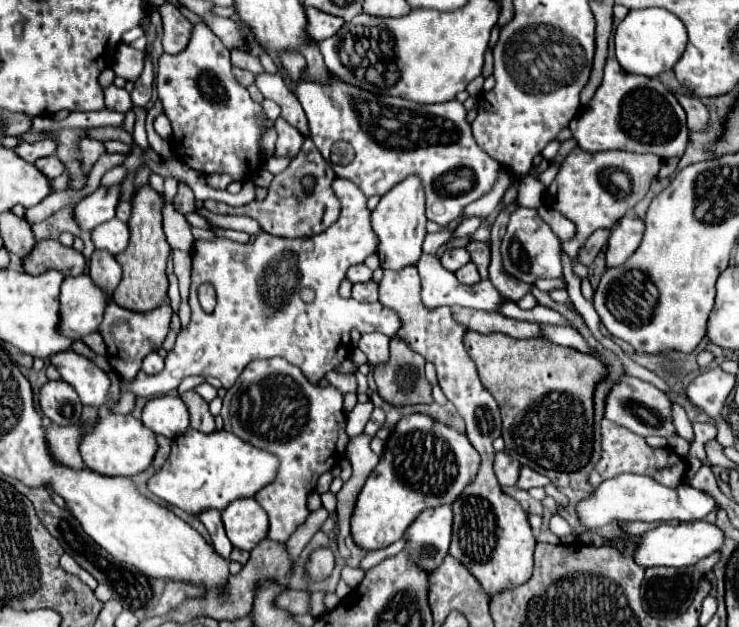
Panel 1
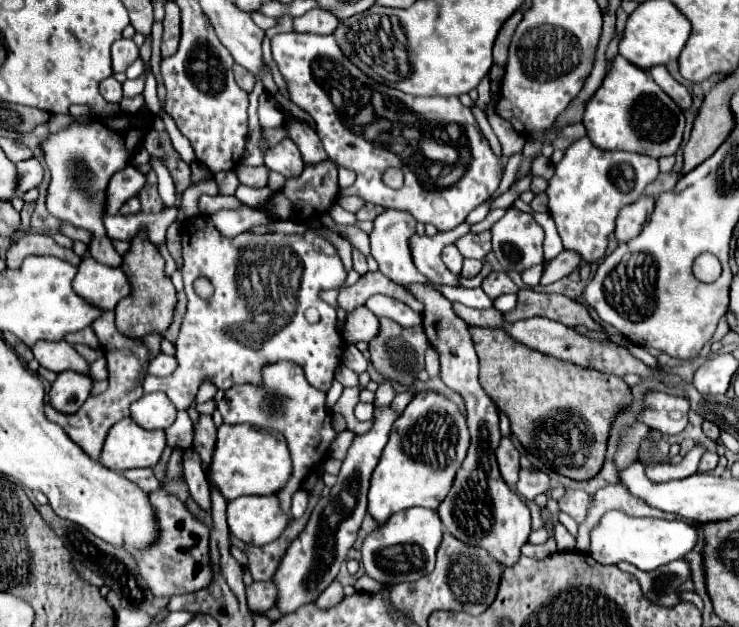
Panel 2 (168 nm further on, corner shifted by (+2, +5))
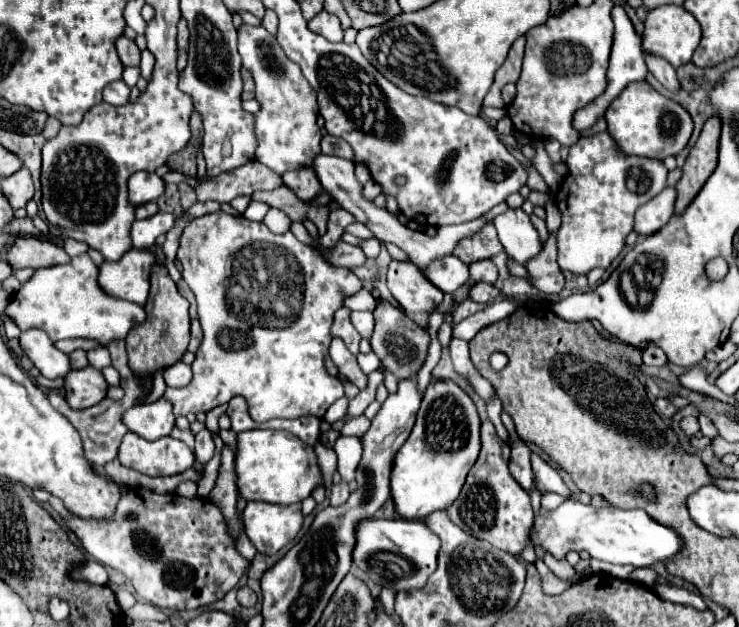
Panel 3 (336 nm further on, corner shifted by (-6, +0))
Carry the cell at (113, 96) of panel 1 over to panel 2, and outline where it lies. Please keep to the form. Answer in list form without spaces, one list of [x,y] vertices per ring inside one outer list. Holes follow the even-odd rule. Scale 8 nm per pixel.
[[[110,76],[110,78],[100,82],[100,94],[106,102],[118,104],[122,100],[122,84],[114,76]]]

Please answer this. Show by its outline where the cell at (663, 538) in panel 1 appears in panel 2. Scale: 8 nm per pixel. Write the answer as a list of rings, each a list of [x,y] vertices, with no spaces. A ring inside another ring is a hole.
[[[620,510],[606,512],[598,526],[590,532],[590,550],[588,554],[600,564],[618,564],[630,562],[640,570],[654,570],[672,560],[684,558],[698,540],[696,528],[686,520],[656,520],[656,518],[634,518]]]

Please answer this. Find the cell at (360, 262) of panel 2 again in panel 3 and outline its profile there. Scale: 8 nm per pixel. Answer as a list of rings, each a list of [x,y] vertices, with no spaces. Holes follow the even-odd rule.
[[[340,241],[330,255],[326,255],[326,259],[332,263],[332,265],[338,265],[338,267],[348,267],[348,269],[354,269],[354,267],[362,267],[366,263],[366,255],[364,251],[358,247],[358,245],[350,245],[346,241]]]

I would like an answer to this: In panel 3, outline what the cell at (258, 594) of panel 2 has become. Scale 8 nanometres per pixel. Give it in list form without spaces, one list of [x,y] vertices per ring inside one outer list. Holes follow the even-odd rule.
[[[242,587],[242,589],[238,591],[238,601],[240,601],[240,605],[244,605],[244,607],[254,607],[256,601],[258,601],[258,597],[256,597],[256,593],[254,593],[250,587]]]

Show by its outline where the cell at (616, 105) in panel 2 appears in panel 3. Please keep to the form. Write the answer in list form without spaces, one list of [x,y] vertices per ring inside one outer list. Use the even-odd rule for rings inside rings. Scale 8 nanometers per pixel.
[[[648,81],[630,83],[610,103],[604,117],[608,121],[608,133],[622,153],[650,157],[658,161],[666,159],[668,155],[678,155],[688,145],[694,129],[690,113],[676,101],[660,95]]]

